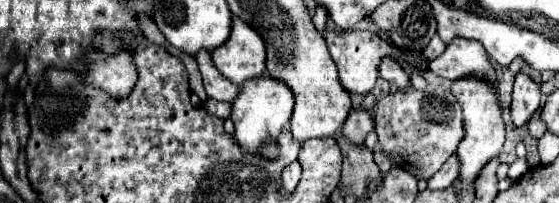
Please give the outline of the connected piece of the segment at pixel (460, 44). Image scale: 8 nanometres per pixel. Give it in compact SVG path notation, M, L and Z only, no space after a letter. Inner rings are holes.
M453 39L445 53L429 63L429 69L449 81L457 81L465 75L477 75L497 85L495 71L485 55L485 49L473 39Z

